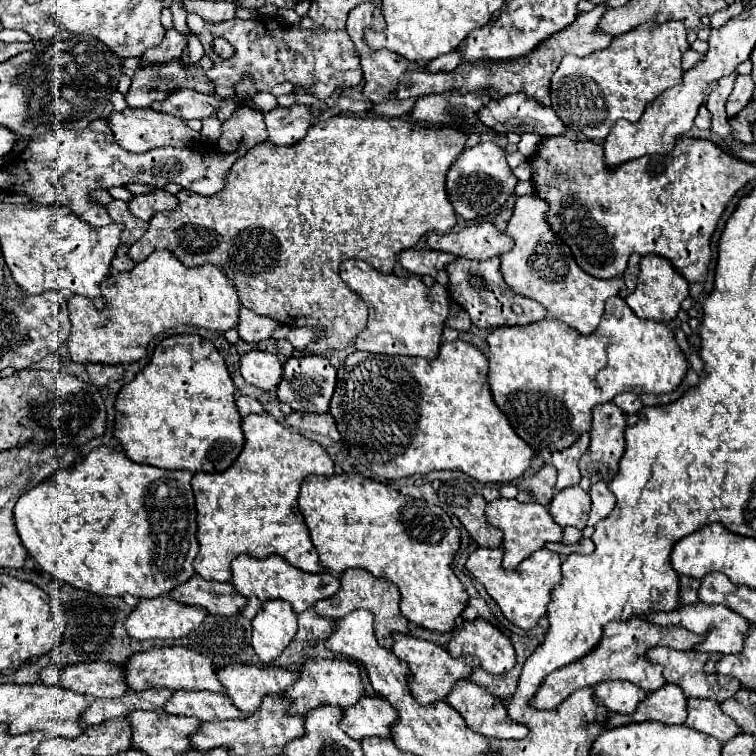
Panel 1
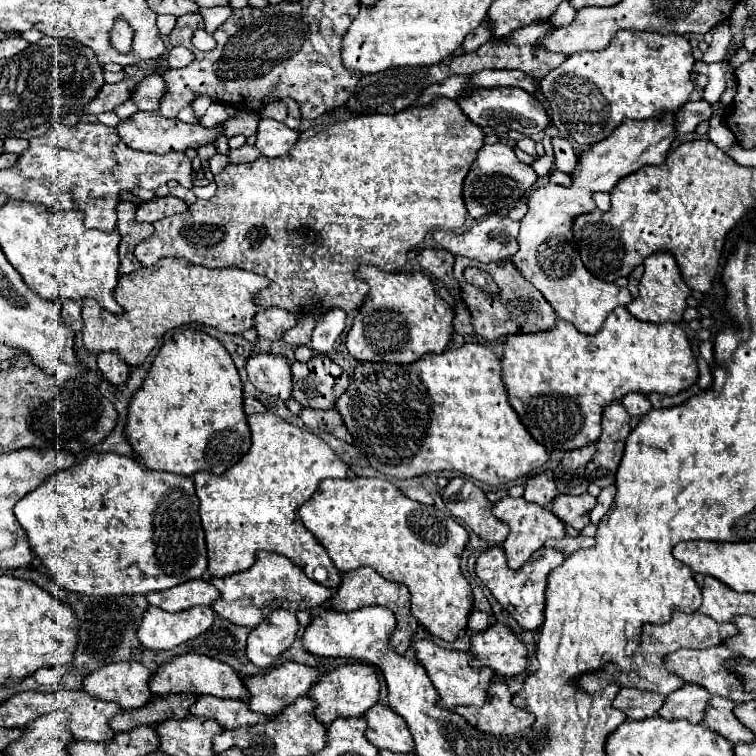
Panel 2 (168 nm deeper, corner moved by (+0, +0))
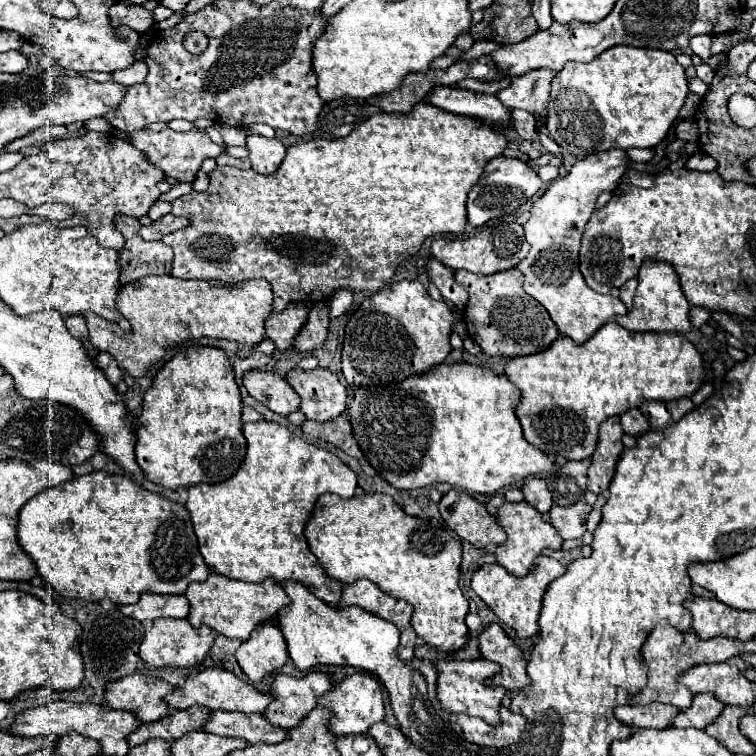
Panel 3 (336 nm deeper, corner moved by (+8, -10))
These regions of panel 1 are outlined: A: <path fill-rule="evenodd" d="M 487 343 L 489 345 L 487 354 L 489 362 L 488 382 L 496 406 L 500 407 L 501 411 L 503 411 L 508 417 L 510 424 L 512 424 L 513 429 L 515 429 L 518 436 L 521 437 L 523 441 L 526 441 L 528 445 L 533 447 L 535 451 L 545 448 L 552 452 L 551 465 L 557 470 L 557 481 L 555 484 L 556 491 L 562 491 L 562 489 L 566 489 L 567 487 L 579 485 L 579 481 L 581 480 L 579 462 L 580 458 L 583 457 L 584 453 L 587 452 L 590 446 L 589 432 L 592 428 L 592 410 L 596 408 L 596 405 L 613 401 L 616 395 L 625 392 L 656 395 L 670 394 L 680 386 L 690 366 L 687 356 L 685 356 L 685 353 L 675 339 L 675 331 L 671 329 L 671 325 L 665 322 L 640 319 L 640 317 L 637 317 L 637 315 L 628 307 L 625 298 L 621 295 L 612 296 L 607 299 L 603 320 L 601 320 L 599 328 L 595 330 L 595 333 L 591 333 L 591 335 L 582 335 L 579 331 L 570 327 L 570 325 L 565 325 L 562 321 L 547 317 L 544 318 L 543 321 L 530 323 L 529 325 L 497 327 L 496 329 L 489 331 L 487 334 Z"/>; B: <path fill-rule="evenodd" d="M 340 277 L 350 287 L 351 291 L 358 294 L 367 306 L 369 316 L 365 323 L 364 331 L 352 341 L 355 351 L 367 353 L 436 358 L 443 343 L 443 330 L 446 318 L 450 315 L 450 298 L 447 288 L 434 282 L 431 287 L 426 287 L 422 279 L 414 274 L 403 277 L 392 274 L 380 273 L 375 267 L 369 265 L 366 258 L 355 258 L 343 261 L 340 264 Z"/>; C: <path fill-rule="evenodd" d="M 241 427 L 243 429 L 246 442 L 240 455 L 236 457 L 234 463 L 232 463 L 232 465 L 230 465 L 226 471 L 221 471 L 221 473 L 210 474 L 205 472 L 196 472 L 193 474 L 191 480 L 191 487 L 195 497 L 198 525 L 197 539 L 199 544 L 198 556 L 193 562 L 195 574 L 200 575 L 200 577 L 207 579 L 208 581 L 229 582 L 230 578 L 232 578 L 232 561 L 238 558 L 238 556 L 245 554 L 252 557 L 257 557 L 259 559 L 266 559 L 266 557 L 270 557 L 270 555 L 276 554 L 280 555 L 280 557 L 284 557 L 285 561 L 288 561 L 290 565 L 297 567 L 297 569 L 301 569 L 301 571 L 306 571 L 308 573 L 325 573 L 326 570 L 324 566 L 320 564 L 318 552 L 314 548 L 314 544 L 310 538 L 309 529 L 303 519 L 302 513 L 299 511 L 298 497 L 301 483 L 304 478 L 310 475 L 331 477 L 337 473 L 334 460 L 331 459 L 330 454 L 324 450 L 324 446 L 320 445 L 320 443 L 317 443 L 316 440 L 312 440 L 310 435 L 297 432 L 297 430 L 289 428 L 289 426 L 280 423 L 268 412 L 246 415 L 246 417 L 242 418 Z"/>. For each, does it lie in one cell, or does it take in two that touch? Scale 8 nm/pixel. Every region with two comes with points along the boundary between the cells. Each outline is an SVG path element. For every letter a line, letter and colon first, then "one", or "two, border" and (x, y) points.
A: two, border (588, 433), (583, 433), (570, 446), (552, 452)
B: one
C: one

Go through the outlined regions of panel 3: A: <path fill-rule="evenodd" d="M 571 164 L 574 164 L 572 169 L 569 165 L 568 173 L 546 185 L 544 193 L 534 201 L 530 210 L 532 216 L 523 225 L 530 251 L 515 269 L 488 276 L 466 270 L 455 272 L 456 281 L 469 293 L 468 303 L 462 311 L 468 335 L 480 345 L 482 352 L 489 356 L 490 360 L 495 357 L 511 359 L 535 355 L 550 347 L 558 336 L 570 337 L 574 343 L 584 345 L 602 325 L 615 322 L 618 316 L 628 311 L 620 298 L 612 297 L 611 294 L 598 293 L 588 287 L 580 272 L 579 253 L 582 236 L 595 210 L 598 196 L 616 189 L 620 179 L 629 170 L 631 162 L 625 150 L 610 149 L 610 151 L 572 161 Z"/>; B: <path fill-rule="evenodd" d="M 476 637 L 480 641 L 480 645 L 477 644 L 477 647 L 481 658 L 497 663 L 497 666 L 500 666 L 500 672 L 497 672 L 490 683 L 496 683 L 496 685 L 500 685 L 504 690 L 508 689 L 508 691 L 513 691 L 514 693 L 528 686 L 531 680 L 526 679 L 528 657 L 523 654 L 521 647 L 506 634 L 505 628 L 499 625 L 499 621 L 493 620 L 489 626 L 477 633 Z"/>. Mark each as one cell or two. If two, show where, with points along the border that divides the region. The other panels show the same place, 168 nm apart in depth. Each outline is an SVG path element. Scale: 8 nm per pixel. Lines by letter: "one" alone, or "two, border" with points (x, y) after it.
A: two, border (515, 268), (523, 275), (522, 287), (549, 314), (557, 327), (559, 335)
B: one

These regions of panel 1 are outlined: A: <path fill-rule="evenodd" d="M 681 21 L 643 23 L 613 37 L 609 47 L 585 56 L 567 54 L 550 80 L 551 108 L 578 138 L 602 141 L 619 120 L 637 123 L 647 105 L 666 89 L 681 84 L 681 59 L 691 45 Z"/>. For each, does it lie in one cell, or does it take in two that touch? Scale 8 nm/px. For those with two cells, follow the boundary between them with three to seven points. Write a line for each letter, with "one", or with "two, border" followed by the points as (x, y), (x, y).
A: one

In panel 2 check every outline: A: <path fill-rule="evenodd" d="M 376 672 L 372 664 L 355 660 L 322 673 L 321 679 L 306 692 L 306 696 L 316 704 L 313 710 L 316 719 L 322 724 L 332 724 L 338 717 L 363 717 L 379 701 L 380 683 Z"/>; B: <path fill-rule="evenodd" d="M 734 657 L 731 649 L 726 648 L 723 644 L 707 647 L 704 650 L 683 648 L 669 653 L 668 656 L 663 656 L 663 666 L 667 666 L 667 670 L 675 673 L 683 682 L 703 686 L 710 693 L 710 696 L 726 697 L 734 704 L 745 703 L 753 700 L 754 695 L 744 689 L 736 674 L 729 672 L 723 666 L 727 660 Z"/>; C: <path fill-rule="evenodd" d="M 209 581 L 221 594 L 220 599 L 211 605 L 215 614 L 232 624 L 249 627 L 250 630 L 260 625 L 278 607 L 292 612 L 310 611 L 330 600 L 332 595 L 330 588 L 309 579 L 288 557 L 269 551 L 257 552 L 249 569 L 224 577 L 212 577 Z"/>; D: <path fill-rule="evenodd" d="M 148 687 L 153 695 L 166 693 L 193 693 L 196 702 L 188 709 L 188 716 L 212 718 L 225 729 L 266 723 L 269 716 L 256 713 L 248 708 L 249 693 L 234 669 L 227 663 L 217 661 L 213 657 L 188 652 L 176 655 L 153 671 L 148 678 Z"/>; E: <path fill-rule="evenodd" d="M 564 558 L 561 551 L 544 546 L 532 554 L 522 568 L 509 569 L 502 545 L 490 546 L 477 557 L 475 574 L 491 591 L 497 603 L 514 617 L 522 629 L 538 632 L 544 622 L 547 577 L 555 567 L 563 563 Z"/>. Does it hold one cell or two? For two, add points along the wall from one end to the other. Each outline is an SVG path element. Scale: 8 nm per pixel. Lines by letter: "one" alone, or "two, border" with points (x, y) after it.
A: one
B: one
C: one
D: two, border (197, 695), (212, 694), (222, 698), (237, 698), (246, 701)
E: one

